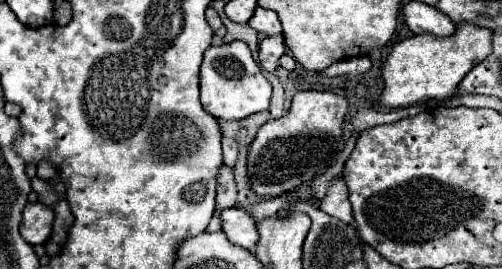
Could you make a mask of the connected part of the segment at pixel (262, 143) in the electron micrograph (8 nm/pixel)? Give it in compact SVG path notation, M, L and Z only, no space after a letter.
M297 92L293 104L283 118L265 122L247 154L249 188L259 198L277 198L293 192L315 176L325 174L343 150L343 120L347 114L347 100L333 92Z

